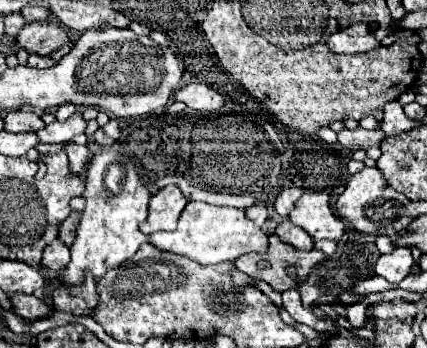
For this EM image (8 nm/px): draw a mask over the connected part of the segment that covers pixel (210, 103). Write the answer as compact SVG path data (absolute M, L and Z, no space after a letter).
M190 83L178 89L176 99L184 101L194 111L218 111L224 103L224 97L206 83Z

